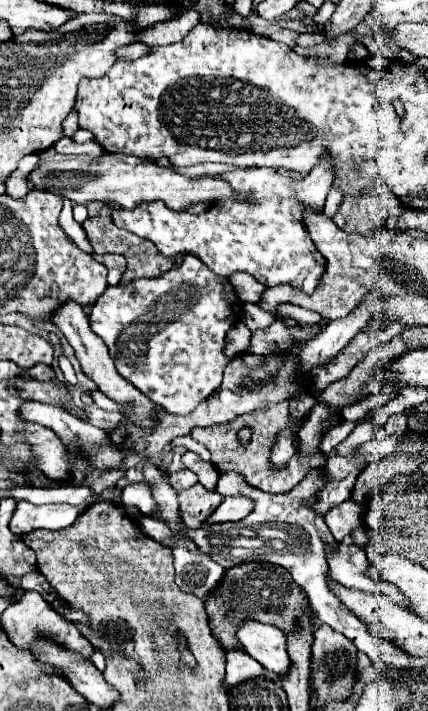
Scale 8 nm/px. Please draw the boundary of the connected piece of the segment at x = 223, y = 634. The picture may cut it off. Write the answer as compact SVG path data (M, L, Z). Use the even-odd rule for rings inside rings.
M257 561L231 567L225 573L219 589L211 595L211 599L205 601L211 629L215 637L221 641L223 649L241 649L239 641L235 639L235 629L241 619L253 617L259 619L261 623L275 625L285 633L289 633L289 629L293 631L297 629L297 619L301 617L301 613L305 613L307 607L309 607L307 595L303 593L301 587L297 587L297 583L283 567L273 563L257 563Z

